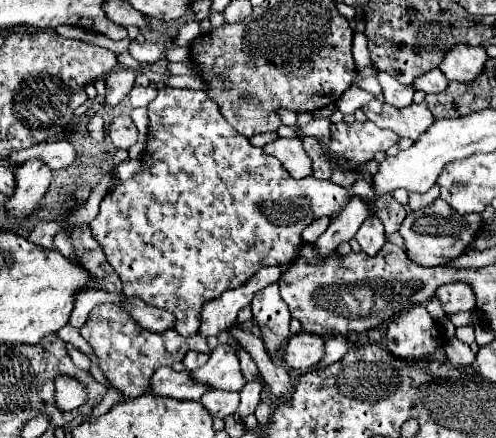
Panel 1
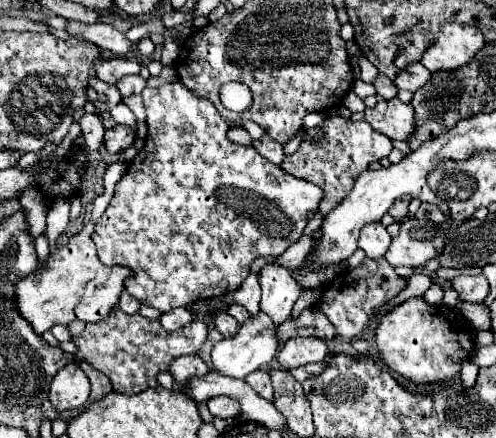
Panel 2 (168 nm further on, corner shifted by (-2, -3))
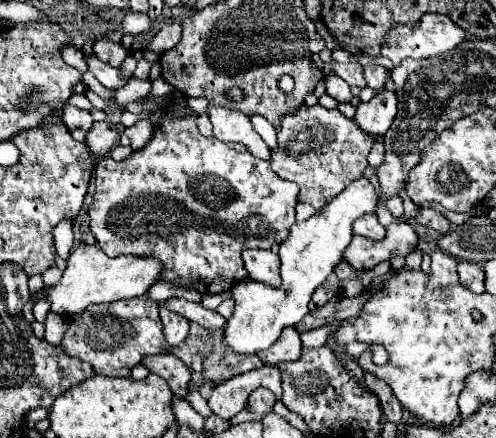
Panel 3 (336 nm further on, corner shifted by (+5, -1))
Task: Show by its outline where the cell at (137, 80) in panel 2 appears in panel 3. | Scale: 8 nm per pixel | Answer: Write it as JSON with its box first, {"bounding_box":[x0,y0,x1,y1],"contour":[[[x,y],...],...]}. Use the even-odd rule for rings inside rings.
{"bounding_box":[86,54,128,88],"contour":[[[94,54],[88,56],[86,62],[88,62],[88,70],[90,70],[90,72],[98,78],[98,82],[100,82],[102,86],[106,86],[106,88],[120,88],[120,86],[124,86],[124,84],[128,82],[128,80],[122,78],[122,74],[120,74],[118,68],[112,68],[110,64],[100,62]]]}

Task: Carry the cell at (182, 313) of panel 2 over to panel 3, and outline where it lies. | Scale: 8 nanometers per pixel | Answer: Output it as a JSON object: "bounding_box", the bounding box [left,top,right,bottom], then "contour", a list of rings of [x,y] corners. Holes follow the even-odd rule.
{"bounding_box":[160,308,190,346],"contour":[[[160,308],[160,318],[162,318],[162,326],[164,326],[164,338],[168,346],[176,346],[182,344],[184,338],[188,336],[188,328],[190,322],[186,318],[180,318],[174,312],[168,312],[166,308]]]}

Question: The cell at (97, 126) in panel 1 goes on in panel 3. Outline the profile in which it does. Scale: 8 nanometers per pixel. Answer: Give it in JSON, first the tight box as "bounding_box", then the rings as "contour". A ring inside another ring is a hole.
{"bounding_box":[62,102,94,142],"contour":[[[70,102],[62,106],[62,120],[64,120],[64,124],[68,126],[70,134],[72,134],[78,142],[84,142],[84,138],[86,138],[86,134],[88,134],[88,128],[90,128],[92,122],[94,122],[88,110],[82,110],[82,108],[78,108],[78,106],[70,104]]]}

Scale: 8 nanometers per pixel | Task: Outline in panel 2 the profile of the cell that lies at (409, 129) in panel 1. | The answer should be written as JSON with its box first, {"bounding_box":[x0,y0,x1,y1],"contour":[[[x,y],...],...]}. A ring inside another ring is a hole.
{"bounding_box":[365,98,415,140],"contour":[[[399,98],[387,102],[387,100],[379,100],[373,108],[365,110],[365,120],[379,132],[383,132],[385,136],[389,136],[391,140],[409,140],[415,134],[415,112],[411,104],[403,104]]]}

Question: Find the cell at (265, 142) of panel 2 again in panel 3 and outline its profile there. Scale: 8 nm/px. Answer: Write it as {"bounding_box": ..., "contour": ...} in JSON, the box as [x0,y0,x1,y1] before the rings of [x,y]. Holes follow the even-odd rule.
{"bounding_box":[208,106,270,160],"contour":[[[208,106],[208,118],[214,130],[214,136],[222,142],[240,142],[248,146],[248,150],[262,160],[268,160],[270,148],[266,142],[254,132],[250,118],[238,110],[222,108],[222,106]]]}

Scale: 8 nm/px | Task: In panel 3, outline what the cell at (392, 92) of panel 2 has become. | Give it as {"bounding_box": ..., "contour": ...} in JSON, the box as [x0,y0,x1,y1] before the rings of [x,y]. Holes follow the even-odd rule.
{"bounding_box":[330,60,364,88],"contour":[[[330,60],[330,72],[340,76],[342,80],[346,80],[350,86],[360,86],[364,88],[364,76],[362,76],[362,68],[360,68],[360,62],[358,60],[350,60],[346,64],[340,64],[340,62],[334,62]]]}

